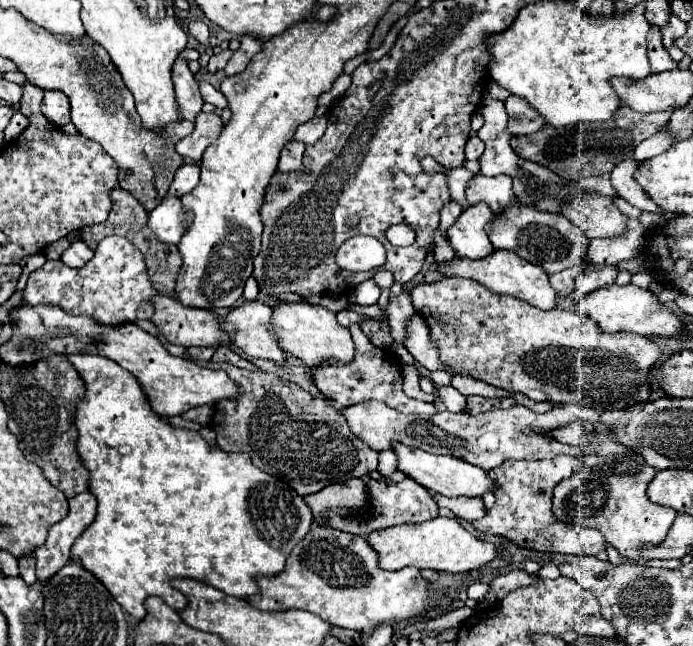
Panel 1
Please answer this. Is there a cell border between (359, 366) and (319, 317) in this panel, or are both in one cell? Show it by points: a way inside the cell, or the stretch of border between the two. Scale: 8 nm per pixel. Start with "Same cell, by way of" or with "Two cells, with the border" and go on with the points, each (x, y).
Two cells, with the border (311, 368), (317, 367), (325, 360), (344, 363), (353, 360), (355, 345), (348, 328)

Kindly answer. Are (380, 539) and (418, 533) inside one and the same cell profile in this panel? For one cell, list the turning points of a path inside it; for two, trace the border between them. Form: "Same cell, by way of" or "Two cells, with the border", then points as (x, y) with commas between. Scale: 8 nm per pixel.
Same cell, by way of (400, 537)

